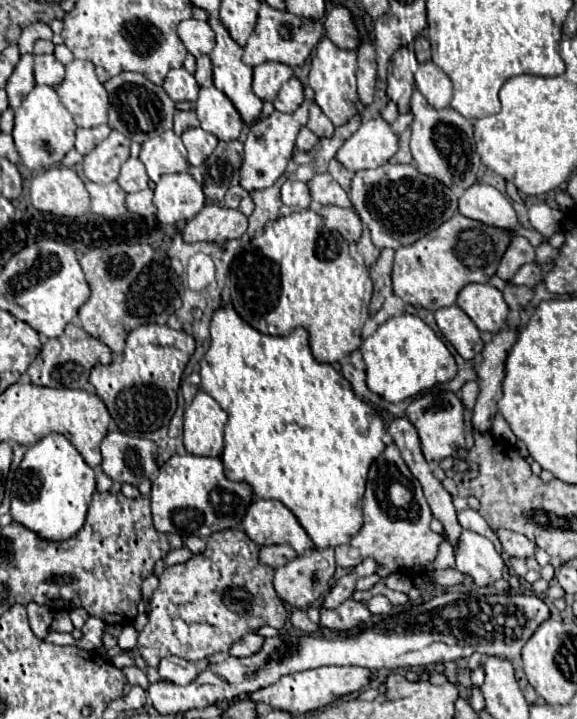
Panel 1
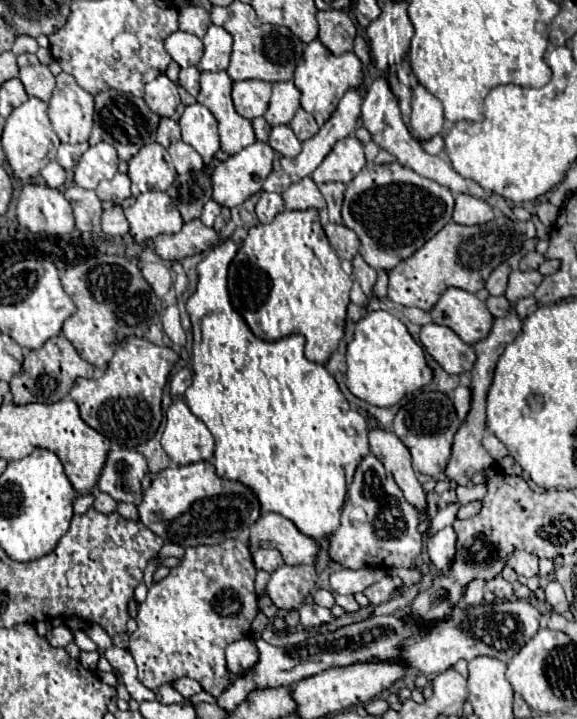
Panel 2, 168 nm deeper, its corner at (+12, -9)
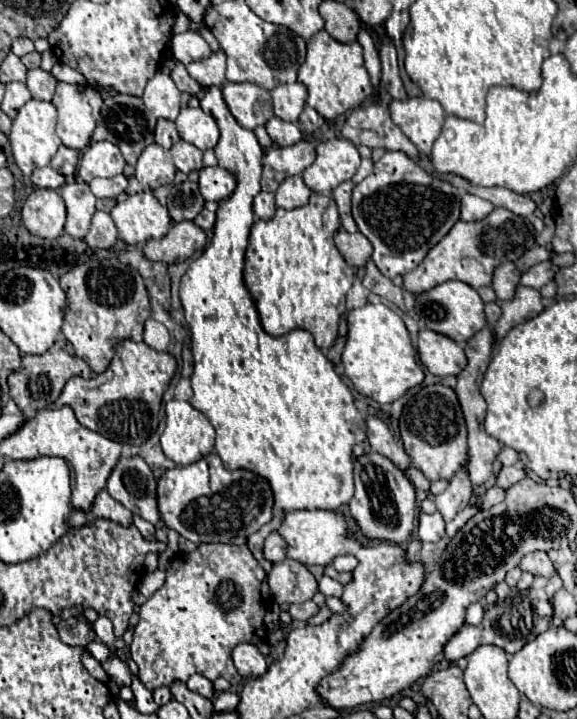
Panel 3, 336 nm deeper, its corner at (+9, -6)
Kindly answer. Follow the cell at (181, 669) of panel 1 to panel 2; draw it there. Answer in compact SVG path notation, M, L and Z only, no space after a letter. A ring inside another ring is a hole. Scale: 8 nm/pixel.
M178 678L172 682L172 688L176 688L184 698L192 698L194 694L202 692L202 686L192 678Z

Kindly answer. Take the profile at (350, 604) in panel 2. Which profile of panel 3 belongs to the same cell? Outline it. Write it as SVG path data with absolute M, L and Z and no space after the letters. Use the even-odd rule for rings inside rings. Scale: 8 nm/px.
M323 575L321 581L319 581L319 591L321 591L325 597L329 597L329 595L333 595L333 597L341 597L341 593L343 593L343 585L341 585L337 579L331 579L331 577Z

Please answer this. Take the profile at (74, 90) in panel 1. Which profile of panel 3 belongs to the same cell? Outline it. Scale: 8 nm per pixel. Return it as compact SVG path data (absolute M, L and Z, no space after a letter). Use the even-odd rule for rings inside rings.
M57 83L53 105L59 113L57 137L61 143L69 149L85 149L91 141L97 115L103 105L101 95L89 85Z

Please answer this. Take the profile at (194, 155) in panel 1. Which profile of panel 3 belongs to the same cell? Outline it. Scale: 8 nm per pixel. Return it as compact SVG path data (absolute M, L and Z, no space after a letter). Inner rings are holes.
M177 141L171 149L171 159L177 167L177 171L181 173L191 173L191 171L199 171L203 167L201 159L203 159L203 151L197 149L195 145L187 143L187 141Z

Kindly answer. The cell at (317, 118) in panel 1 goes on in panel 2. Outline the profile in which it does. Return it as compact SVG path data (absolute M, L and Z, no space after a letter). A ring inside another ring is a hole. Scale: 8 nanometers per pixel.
M302 108L296 112L296 116L292 118L292 122L290 122L290 128L294 130L294 134L296 134L296 138L298 140L310 140L316 132L318 132L318 124L314 122L314 118L308 114L308 112L304 112Z

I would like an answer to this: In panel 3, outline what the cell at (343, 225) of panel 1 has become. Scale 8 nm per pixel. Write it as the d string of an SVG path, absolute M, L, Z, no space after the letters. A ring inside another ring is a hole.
M339 229L335 233L335 245L341 251L343 259L347 261L347 265L357 267L357 269L365 267L367 259L373 253L373 247L371 247L371 243L369 243L369 239L365 235L361 235L361 233L347 233L343 229Z

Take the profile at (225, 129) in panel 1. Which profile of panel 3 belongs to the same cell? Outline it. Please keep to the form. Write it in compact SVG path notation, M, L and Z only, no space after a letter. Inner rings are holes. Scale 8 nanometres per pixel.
M191 107L181 109L179 117L175 119L175 125L177 125L179 137L199 147L201 151L213 149L219 141L219 129L215 125L215 119L203 113L201 109L191 109Z

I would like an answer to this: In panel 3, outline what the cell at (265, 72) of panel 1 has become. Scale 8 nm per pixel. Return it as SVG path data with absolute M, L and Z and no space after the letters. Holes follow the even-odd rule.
M225 83L223 101L227 103L235 121L245 129L265 125L273 117L271 93L251 83Z

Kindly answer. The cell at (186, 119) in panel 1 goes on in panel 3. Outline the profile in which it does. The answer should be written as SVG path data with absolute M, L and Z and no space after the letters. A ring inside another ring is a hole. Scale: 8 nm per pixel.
M159 119L157 127L155 127L155 143L161 145L163 149L169 149L177 141L179 141L179 135L177 135L175 123L167 121L167 119Z

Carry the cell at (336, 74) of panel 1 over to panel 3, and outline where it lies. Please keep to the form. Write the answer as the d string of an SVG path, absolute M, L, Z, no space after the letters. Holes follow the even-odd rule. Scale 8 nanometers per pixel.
M325 29L307 41L307 59L299 69L299 81L309 91L307 105L311 105L325 119L337 119L339 115L363 105L373 93L369 73L363 65L363 47L357 41L339 43Z

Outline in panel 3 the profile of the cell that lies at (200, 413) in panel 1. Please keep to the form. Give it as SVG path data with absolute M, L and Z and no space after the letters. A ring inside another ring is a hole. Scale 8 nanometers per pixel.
M171 399L165 411L167 427L161 435L161 447L167 459L177 465L191 465L213 451L215 429L201 411L179 399Z

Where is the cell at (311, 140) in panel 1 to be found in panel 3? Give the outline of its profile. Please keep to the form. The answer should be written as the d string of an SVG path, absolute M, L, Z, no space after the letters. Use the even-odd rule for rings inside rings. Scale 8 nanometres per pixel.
M273 117L267 121L265 125L269 137L273 139L275 145L279 147L287 147L287 145L295 145L301 141L301 131L295 123L289 123L289 121L283 121L279 117Z

